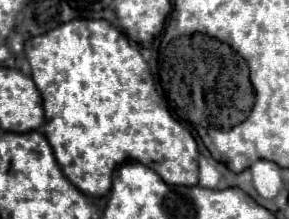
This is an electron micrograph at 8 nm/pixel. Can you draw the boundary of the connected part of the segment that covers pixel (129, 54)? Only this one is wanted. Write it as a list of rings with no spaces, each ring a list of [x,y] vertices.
[[[74,19],[44,35],[28,39],[24,49],[32,65],[32,79],[44,101],[44,135],[54,149],[60,169],[84,195],[106,195],[112,185],[114,167],[130,159],[156,169],[168,185],[198,185],[198,145],[192,133],[172,117],[166,101],[162,101],[154,87],[150,67],[139,47],[132,45],[124,33],[106,21],[92,23]]]

